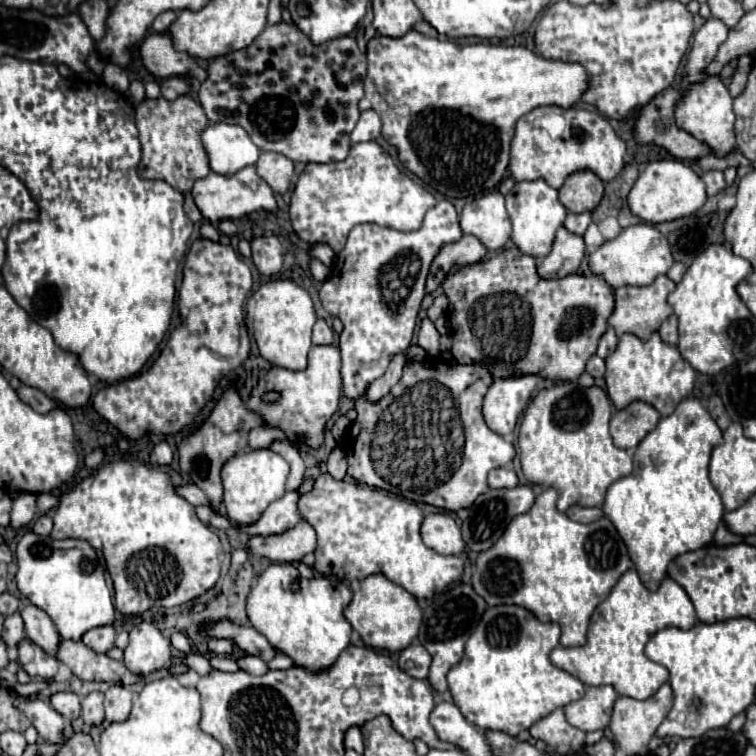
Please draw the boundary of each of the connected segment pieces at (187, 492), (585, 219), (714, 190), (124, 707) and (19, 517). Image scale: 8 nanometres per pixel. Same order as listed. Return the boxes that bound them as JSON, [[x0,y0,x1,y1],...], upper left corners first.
[[177,484,211,506],[565,212,591,234],[703,170,727,196],[105,684,133,722],[11,492,37,528]]

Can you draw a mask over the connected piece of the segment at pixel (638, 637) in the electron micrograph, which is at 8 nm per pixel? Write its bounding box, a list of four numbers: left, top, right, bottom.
[551,568,697,700]

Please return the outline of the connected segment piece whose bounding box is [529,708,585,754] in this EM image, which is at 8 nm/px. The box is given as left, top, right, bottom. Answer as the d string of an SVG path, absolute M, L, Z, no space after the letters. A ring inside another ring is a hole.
M557 708L549 716L537 720L529 732L533 738L543 740L553 750L559 750L559 754L569 754L585 744L585 732L565 720L563 708Z

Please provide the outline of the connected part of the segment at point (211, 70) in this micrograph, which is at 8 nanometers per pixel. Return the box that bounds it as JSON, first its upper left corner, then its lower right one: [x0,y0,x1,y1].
[199,22,367,162]

